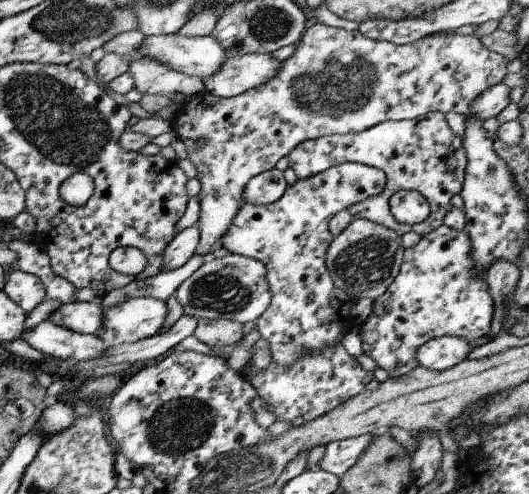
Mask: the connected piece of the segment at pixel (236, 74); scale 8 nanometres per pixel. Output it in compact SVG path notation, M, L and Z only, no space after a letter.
M269 53L230 55L215 75L202 81L203 88L216 97L231 98L263 83L269 83L269 79L277 75L279 69L281 63Z

